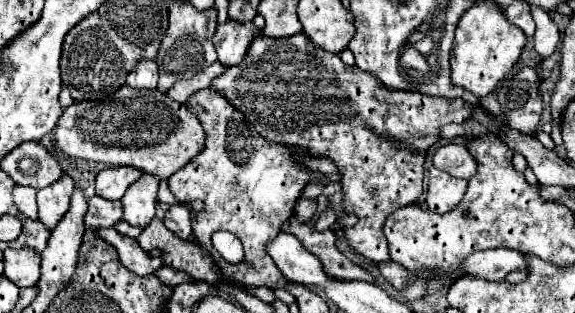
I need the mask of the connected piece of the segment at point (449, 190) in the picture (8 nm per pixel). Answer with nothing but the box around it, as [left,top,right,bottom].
[425,168,467,214]

